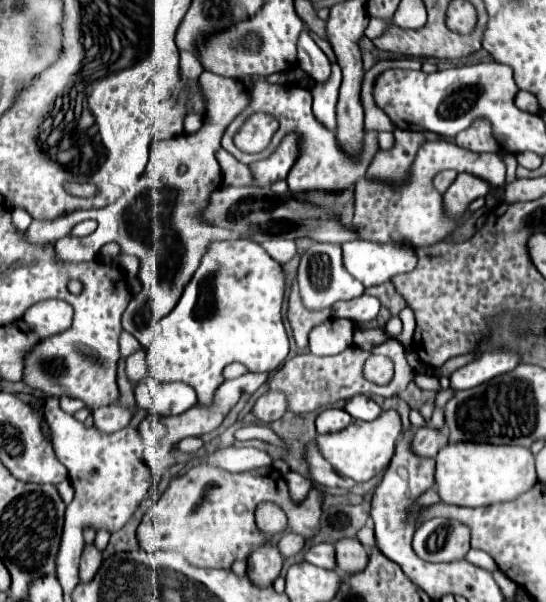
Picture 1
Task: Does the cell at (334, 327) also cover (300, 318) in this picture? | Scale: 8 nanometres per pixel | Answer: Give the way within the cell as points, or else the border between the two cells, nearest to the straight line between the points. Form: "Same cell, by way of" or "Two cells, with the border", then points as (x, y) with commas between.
Two cells, with the border (306, 350), (309, 344), (310, 331), (316, 325), (323, 323), (324, 321), (326, 321), (326, 319), (329, 319), (332, 316)

